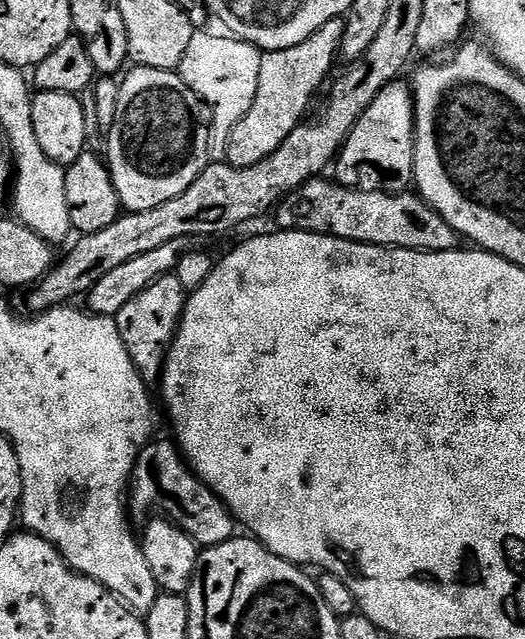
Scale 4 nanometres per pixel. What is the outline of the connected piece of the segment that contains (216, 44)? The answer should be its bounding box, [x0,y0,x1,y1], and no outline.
[178,34,262,157]

